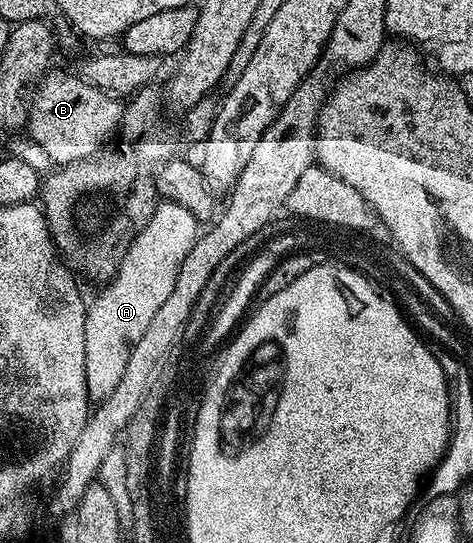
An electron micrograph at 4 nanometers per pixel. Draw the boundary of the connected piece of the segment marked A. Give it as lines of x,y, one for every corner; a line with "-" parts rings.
164,200
157,203
153,216
127,245
125,255
113,278
99,289
101,292
96,299
91,299
85,318
85,378
91,399
106,398
120,384
128,356
131,355
131,348
136,340
140,340
141,333
151,330
155,325
157,309
172,292
179,266
191,251
199,233
200,223
190,209
184,208
179,202

